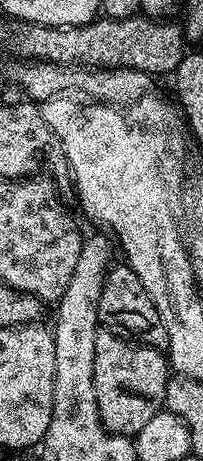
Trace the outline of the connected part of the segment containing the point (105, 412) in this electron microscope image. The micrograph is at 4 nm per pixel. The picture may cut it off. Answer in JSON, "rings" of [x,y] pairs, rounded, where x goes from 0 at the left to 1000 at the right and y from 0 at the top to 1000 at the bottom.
{"rings":[[[493,711],[458,770],[458,839],[488,907],[537,937],[660,950],[754,900],[808,894],[828,816],[833,785],[788,759],[670,748]]]}

